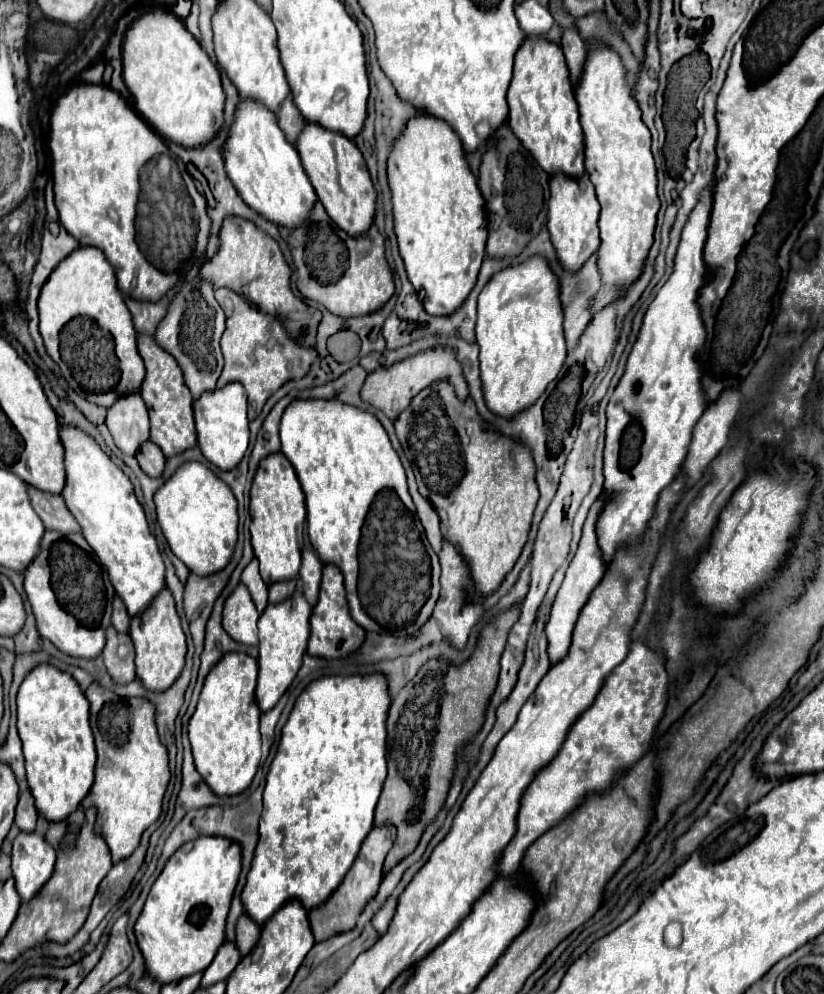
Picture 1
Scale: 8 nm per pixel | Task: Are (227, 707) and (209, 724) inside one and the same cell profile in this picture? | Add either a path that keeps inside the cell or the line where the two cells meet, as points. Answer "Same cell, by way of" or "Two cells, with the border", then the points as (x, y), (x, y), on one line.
Same cell, by way of (209, 717)

